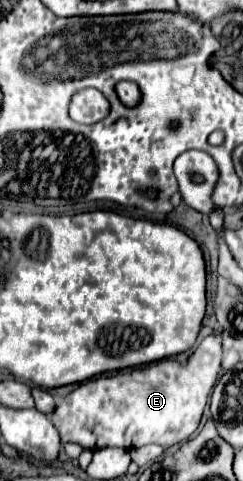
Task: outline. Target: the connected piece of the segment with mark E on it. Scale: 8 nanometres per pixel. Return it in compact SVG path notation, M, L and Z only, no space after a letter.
M207 335L197 345L197 349L193 349L187 355L185 361L181 361L179 357L167 357L157 363L149 363L111 375L99 375L95 379L83 381L77 389L73 389L65 399L57 403L55 411L51 413L51 421L63 435L63 443L77 443L83 447L83 451L93 451L103 447L137 449L149 443L171 447L175 443L189 439L197 429L219 369L221 369L221 339L215 335Z

